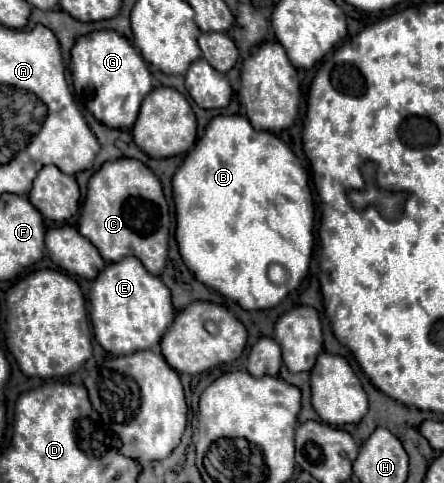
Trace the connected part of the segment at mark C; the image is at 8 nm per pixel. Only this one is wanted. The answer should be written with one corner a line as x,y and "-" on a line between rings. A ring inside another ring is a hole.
136,158
104,162
88,182
86,202
80,212
78,230
86,236
108,262
136,256
148,272
160,274
168,256
170,214
160,180

